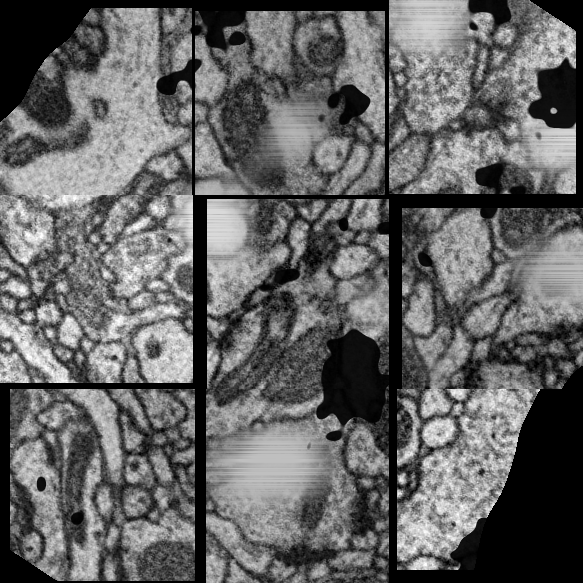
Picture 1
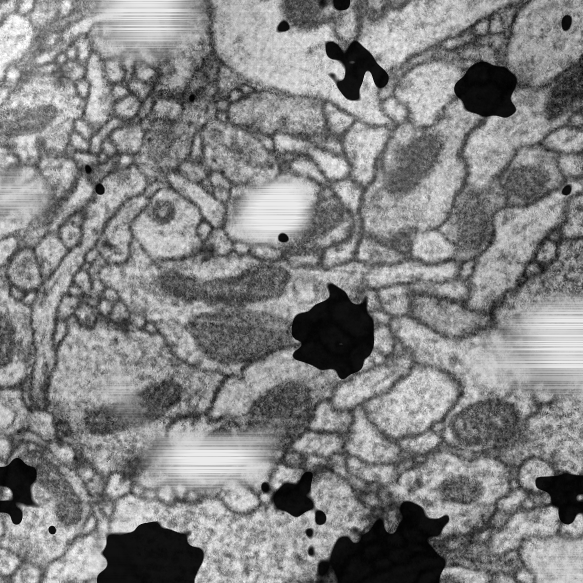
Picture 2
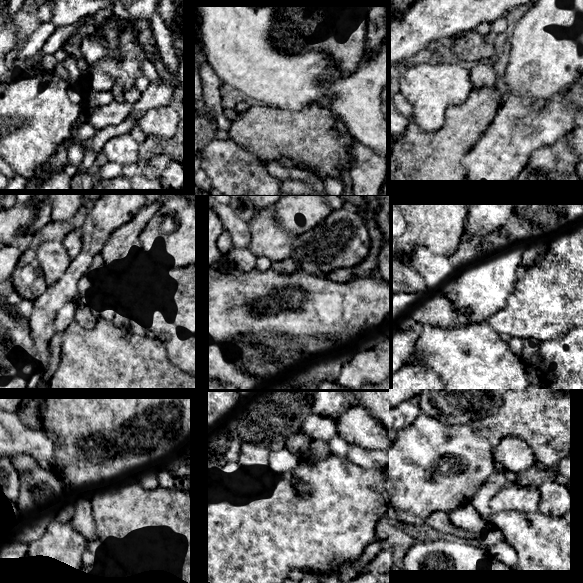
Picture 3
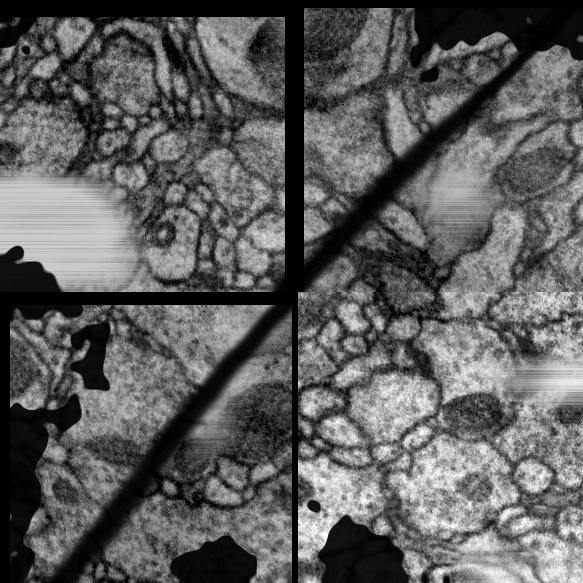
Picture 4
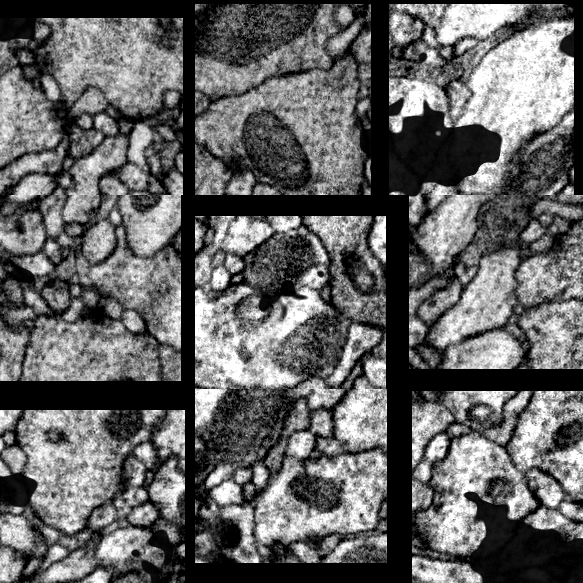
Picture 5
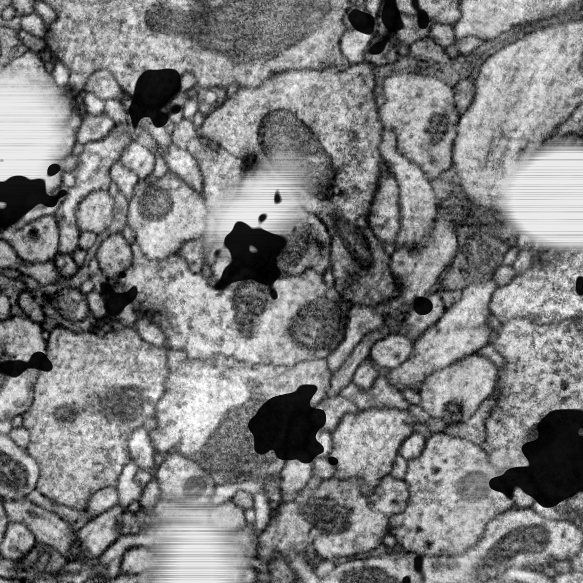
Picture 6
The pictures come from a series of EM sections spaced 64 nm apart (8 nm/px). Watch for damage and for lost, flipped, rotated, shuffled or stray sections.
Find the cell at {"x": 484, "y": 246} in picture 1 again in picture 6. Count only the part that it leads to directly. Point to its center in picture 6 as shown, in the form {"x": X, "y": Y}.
{"x": 364, "y": 446}

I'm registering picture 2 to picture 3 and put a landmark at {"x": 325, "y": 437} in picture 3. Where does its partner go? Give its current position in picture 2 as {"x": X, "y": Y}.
{"x": 321, "y": 452}

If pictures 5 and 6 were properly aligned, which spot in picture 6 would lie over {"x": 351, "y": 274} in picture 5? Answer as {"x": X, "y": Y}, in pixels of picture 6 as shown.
{"x": 354, "y": 253}

